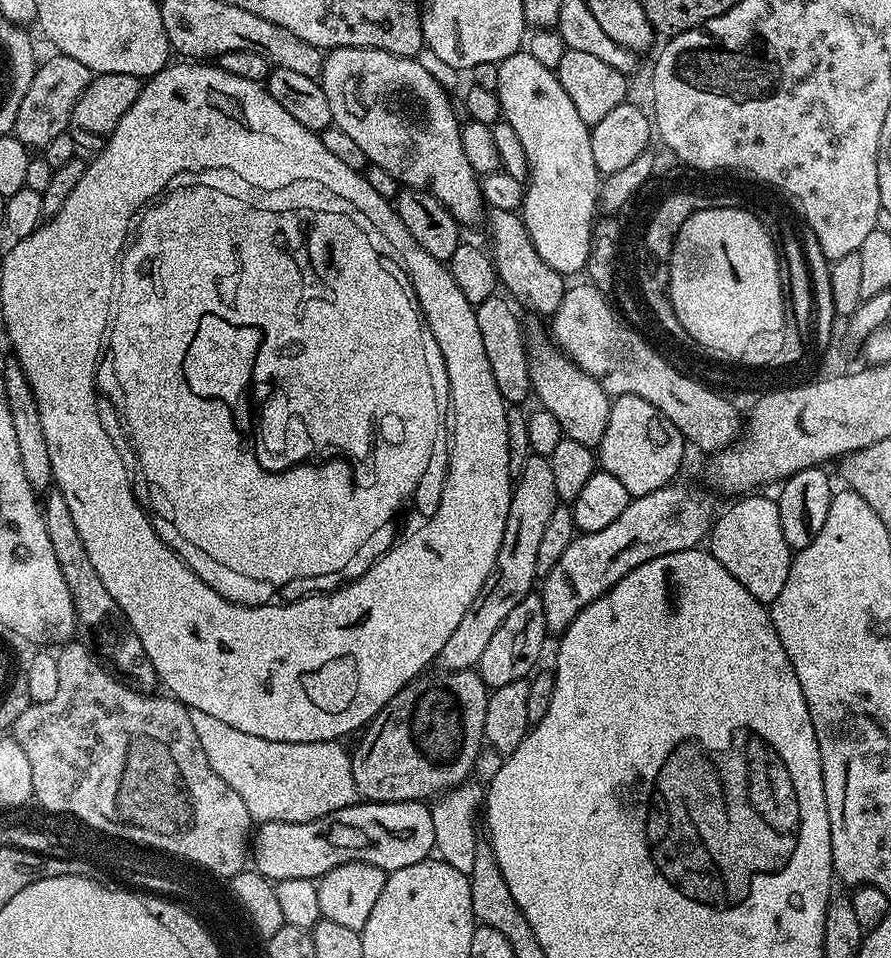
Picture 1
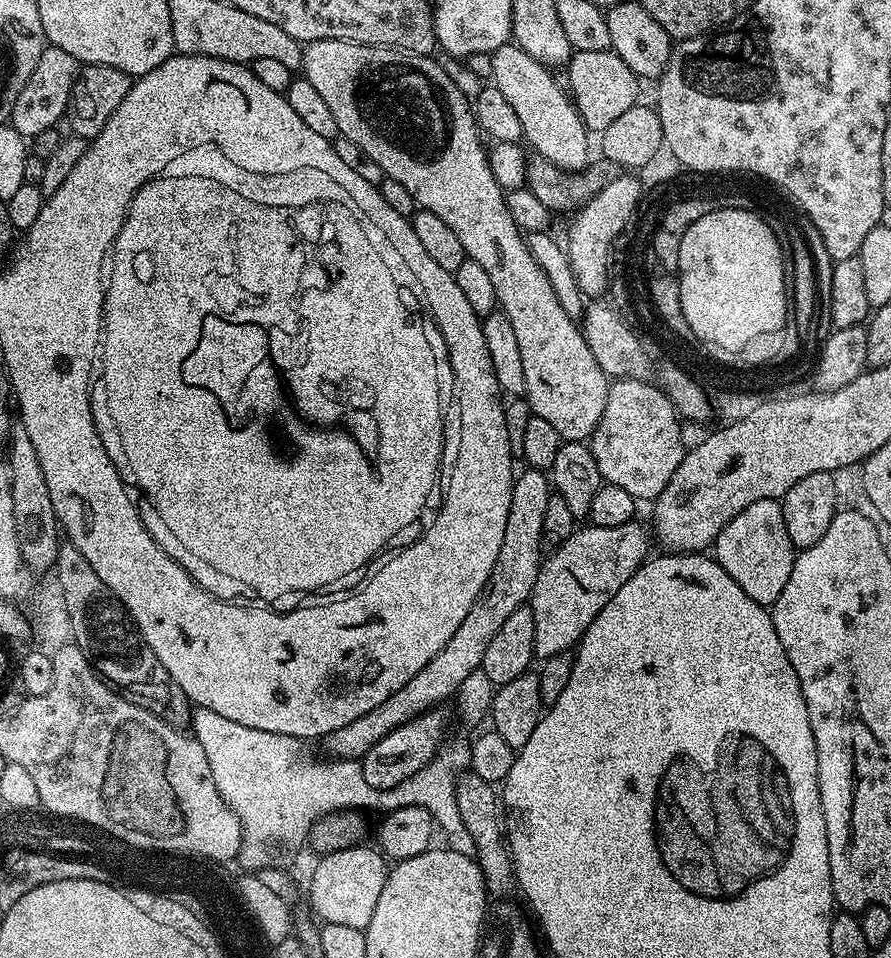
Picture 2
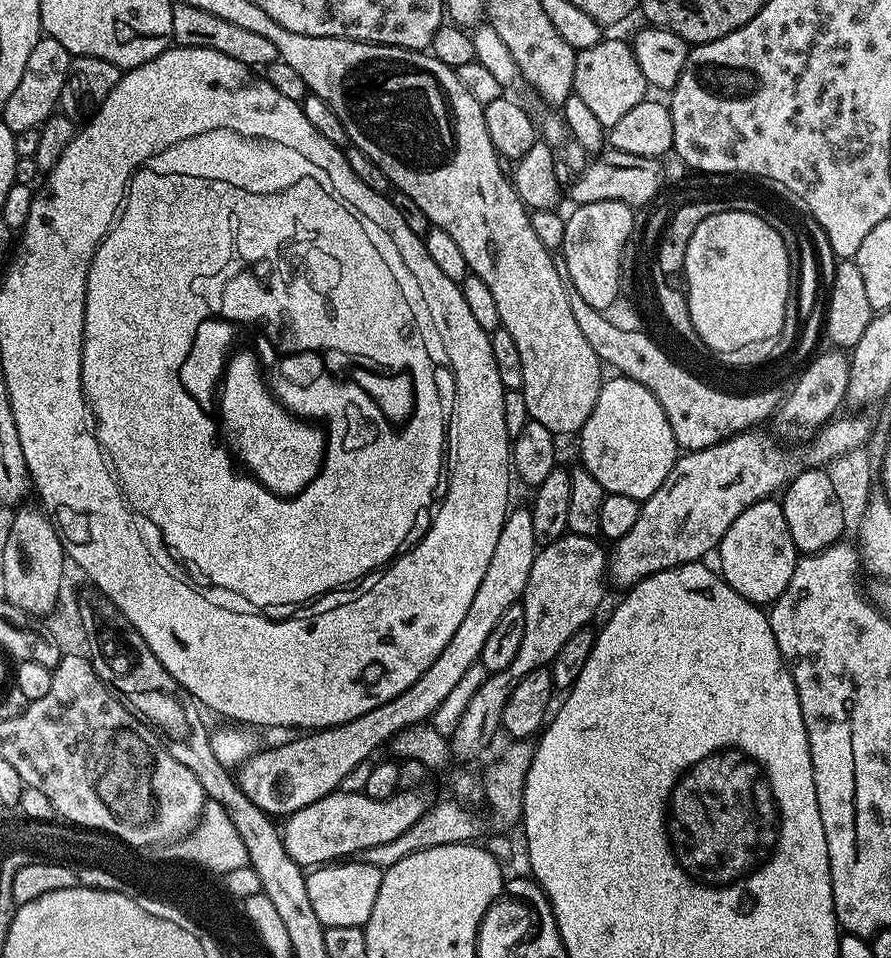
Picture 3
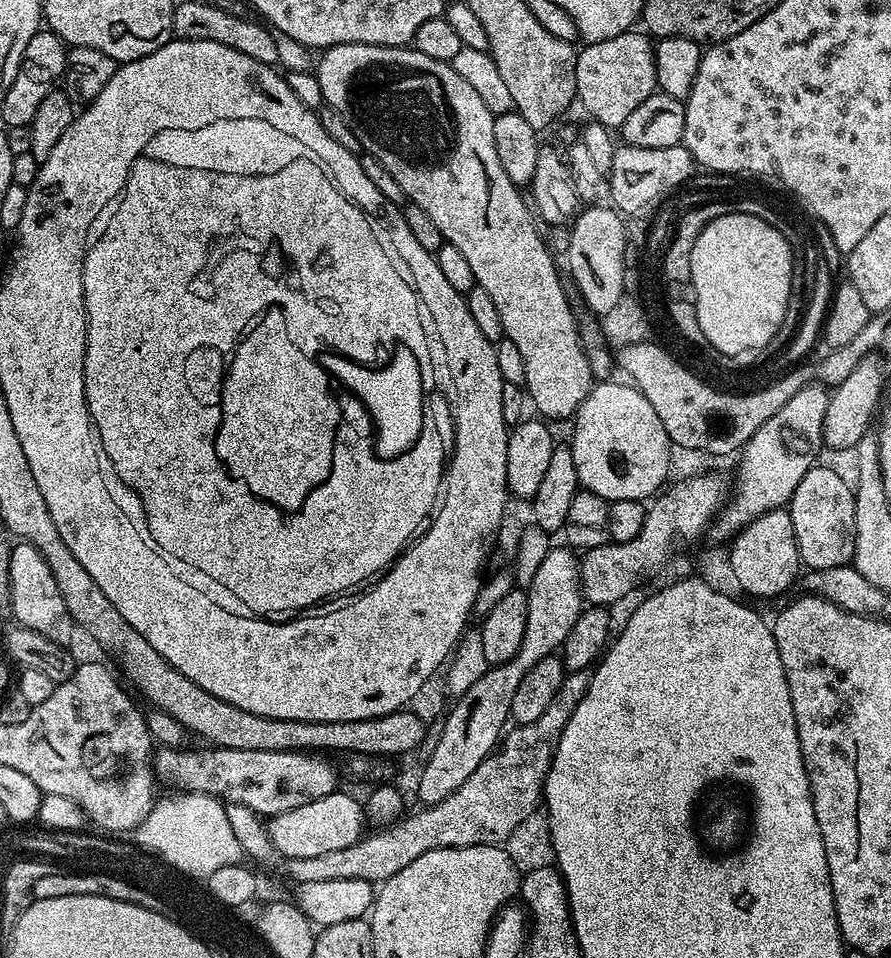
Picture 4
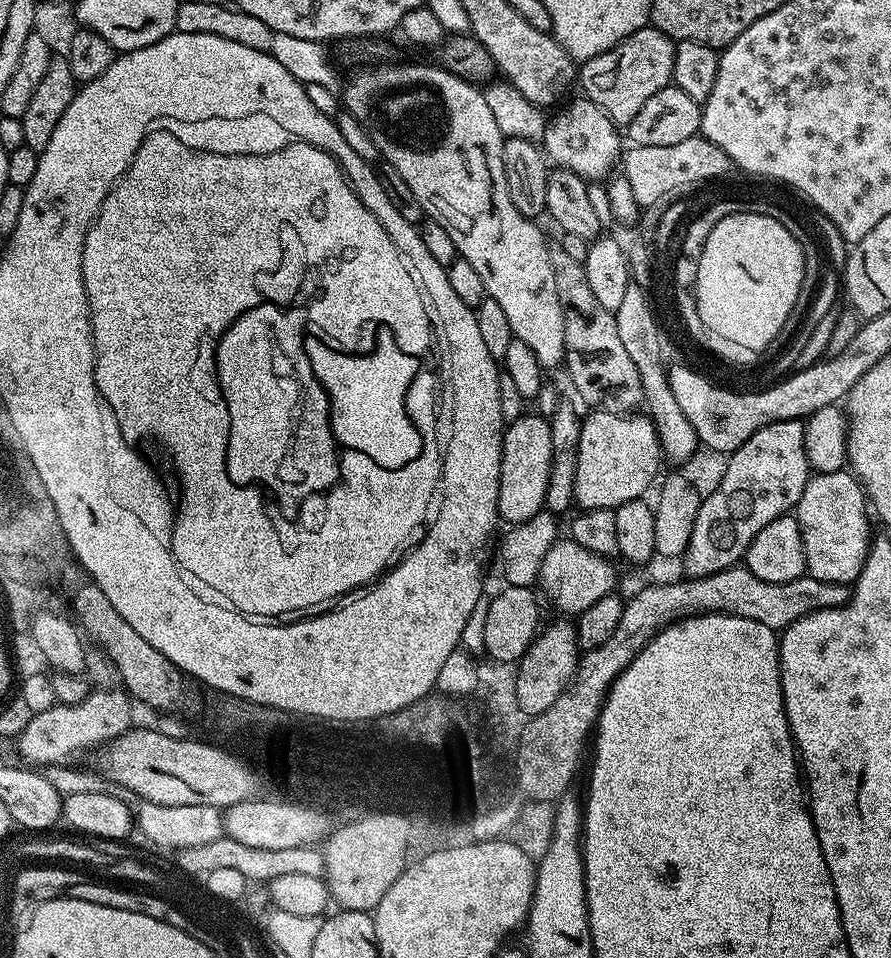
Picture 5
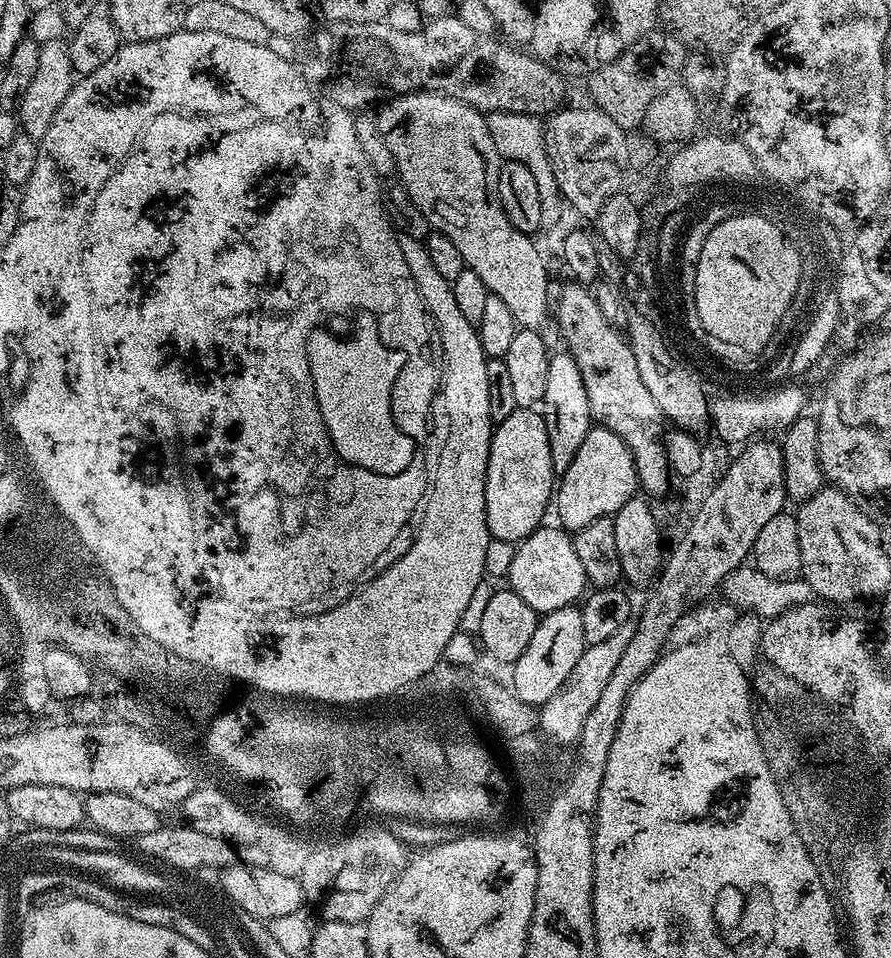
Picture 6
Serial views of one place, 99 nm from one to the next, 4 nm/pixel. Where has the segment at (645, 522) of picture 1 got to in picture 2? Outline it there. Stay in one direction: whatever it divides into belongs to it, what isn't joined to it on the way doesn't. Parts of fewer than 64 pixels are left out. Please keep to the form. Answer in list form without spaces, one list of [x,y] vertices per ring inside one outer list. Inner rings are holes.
[[[639,522],[605,528],[587,527],[581,527],[566,542],[555,545],[540,565],[530,597],[537,657],[547,658],[575,649],[606,602],[610,602],[610,598],[614,598],[614,594],[618,594],[641,564],[649,559],[650,532]]]

